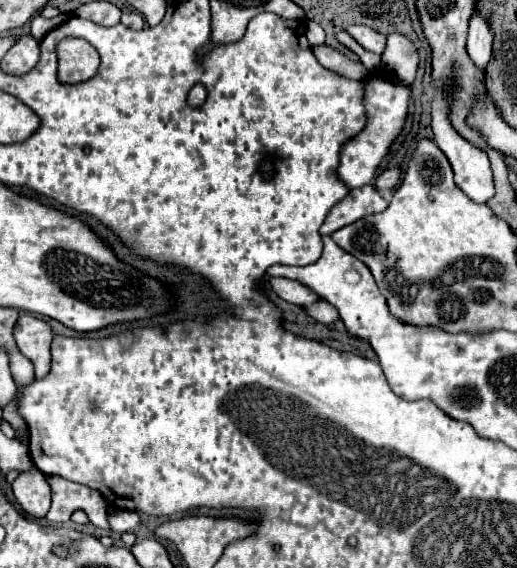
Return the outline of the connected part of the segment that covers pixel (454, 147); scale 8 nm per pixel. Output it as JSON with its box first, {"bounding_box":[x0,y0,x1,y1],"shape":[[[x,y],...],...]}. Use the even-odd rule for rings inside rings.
{"bounding_box":[433,91,495,203],"shape":[[[441,91],[435,93],[435,99],[433,99],[433,133],[435,133],[435,143],[441,147],[441,151],[447,155],[451,167],[453,167],[453,173],[455,173],[455,183],[457,187],[475,203],[487,203],[493,195],[495,195],[495,187],[493,187],[493,175],[491,175],[491,167],[489,167],[489,157],[483,149],[471,145],[469,141],[465,141],[449,123],[447,119],[447,105],[443,107],[437,107],[437,103],[441,103]]]}

